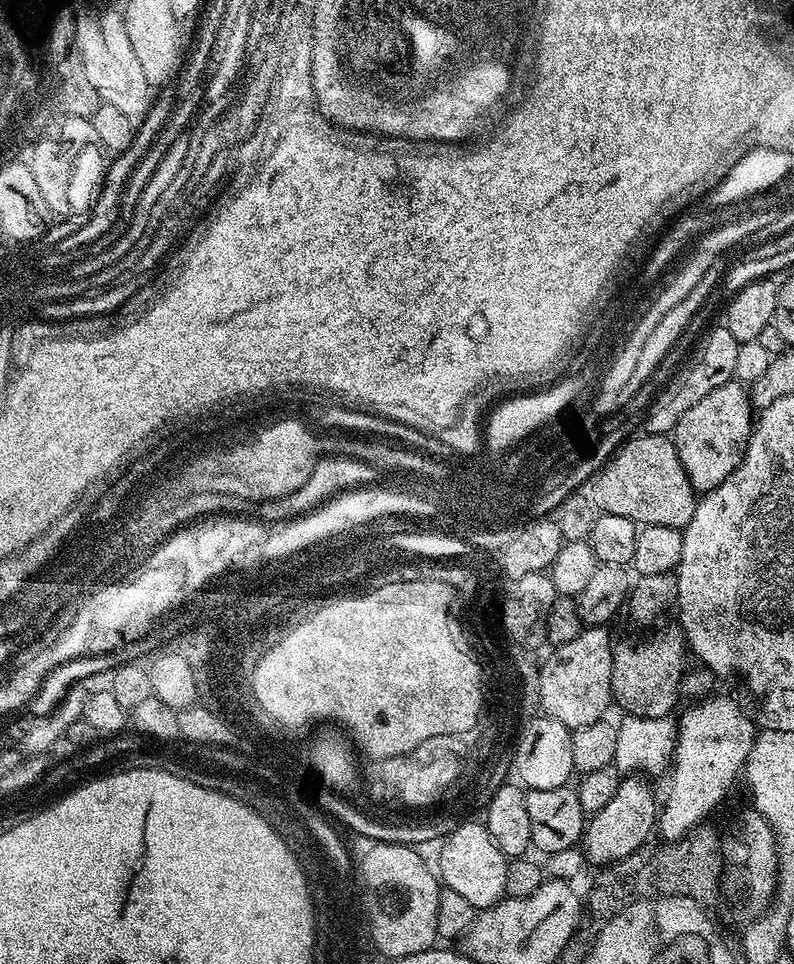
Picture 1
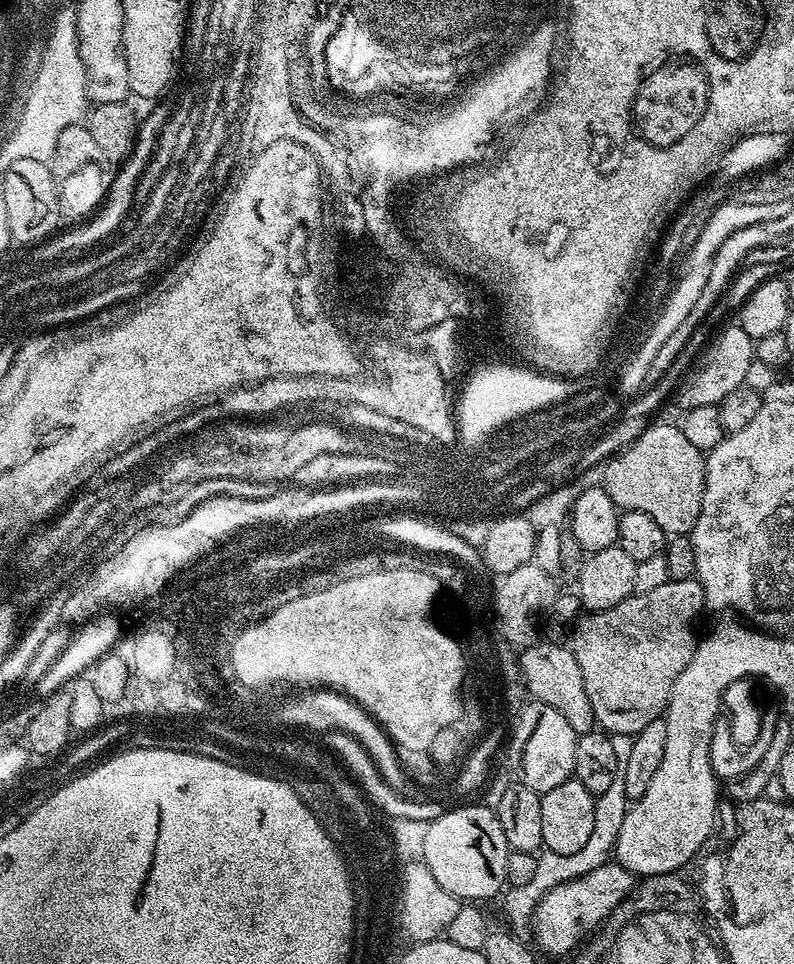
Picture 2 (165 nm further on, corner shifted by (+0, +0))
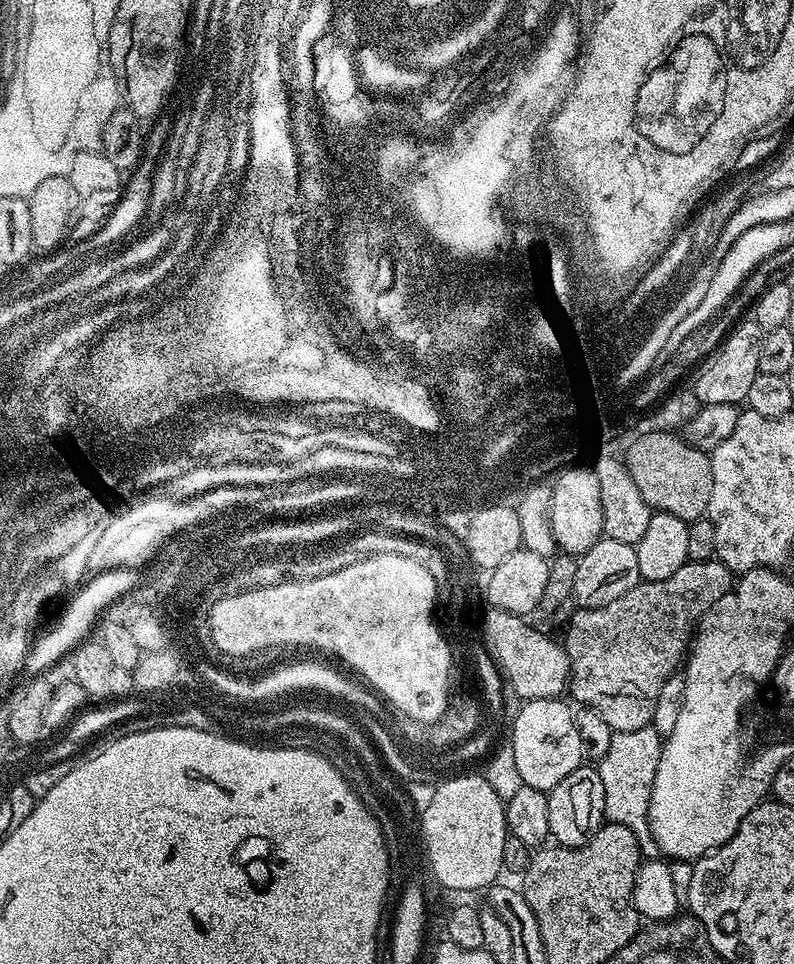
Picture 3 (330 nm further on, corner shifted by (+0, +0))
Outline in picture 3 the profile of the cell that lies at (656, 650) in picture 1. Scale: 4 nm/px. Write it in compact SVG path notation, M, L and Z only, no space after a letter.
M715 558L711 560L688 560L686 564L670 575L670 578L665 578L662 581L638 583L634 586L634 590L626 590L626 594L622 594L622 598L614 598L614 602L609 602L606 606L598 606L597 608L577 607L575 609L576 613L572 616L572 621L568 624L568 633L562 636L564 651L568 653L570 696L572 692L573 698L577 700L575 703L590 710L598 710L598 714L602 714L602 718L606 721L606 726L610 726L613 732L632 731L649 727L654 714L654 700L658 690L662 690L662 682L666 682L666 678L677 675L678 669L685 663L690 641L700 620L715 606L718 598L722 598L730 591L733 583L734 573L721 560Z

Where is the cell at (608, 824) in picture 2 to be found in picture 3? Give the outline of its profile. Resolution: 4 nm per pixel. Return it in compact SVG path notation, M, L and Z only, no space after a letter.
M651 726L613 732L609 749L596 768L602 780L605 819L609 823L633 829L639 837L647 833L649 798L652 796L654 774L657 772L662 748L661 735Z

